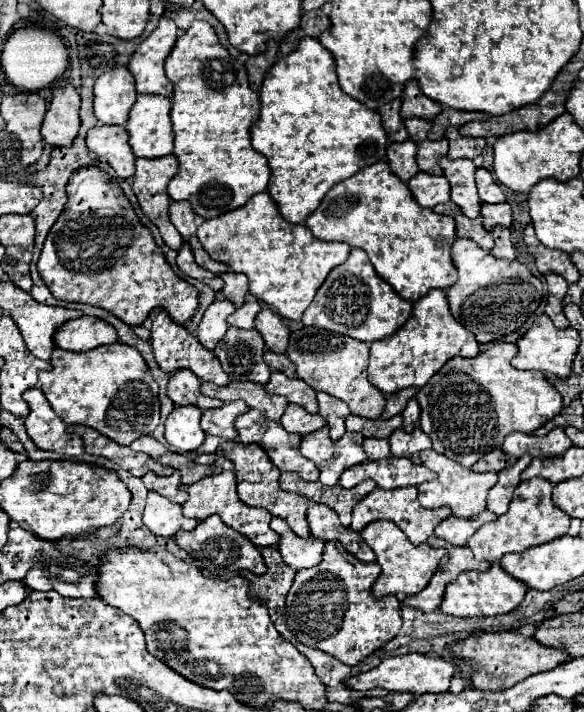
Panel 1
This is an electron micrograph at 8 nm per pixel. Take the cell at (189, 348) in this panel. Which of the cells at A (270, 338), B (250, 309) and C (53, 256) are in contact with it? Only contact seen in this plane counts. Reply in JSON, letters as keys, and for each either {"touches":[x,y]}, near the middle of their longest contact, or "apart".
{"A":"apart","B":"apart","C":{"touches":[168,315]}}

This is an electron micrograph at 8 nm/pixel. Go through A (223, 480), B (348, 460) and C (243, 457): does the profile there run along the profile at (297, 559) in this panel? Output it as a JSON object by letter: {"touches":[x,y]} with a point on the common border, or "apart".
{"A":{"touches":[274,531]},"B":"apart","C":{"touches":[290,527]}}

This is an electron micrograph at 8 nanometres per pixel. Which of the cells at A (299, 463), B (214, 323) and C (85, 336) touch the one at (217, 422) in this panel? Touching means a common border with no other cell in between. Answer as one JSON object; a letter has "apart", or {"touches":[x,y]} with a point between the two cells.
{"A":{"touches":[235,421]},"B":"apart","C":"apart"}

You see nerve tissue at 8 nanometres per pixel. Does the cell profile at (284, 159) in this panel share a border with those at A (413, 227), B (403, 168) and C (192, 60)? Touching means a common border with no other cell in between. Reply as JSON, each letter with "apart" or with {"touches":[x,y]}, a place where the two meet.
{"A":{"touches":[338,183]},"B":{"touches":[386,150]},"C":{"touches":[252,144]}}

